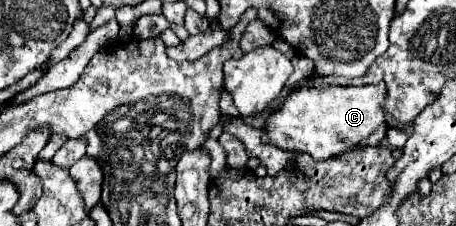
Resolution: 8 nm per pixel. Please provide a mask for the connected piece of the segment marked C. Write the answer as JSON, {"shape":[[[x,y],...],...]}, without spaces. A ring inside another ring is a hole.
{"shape":[[[301,86],[283,106],[271,114],[267,122],[265,140],[293,152],[311,154],[315,160],[327,160],[335,154],[345,154],[355,146],[379,146],[387,136],[389,124],[385,120],[383,102],[387,86]]]}

